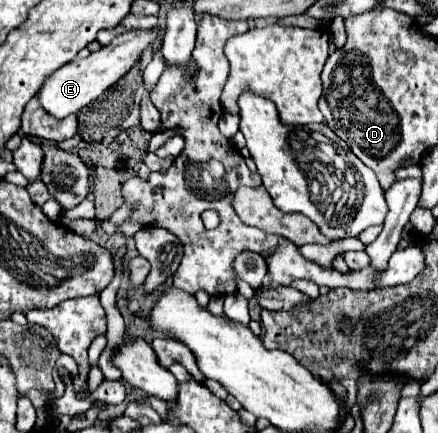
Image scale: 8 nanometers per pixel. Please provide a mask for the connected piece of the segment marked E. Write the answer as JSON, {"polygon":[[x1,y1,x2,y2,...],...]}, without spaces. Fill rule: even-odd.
{"polygon":[[152,28,152,30,130,30,120,36,116,36,108,46,100,48,98,52,90,54,88,58,76,58,56,70,42,86,42,90,36,94,42,108,48,110,56,118,64,118,68,114,74,114,82,110,86,104,96,100,104,90,108,90,112,84,116,84,124,74,130,72,134,64,140,62,140,56,164,36,164,30]]}

